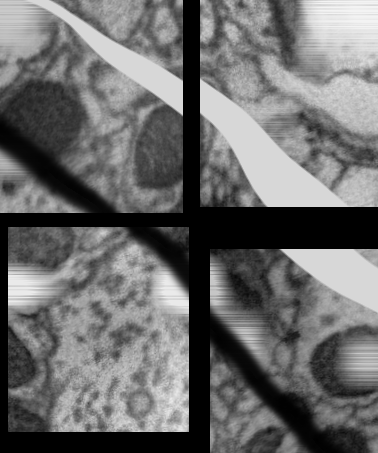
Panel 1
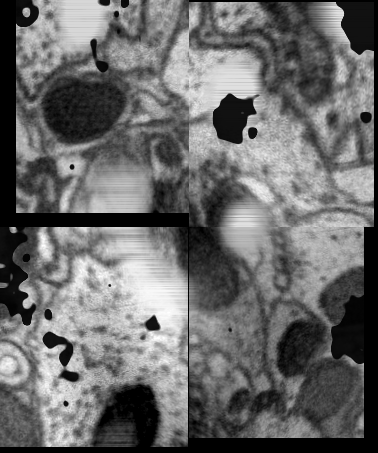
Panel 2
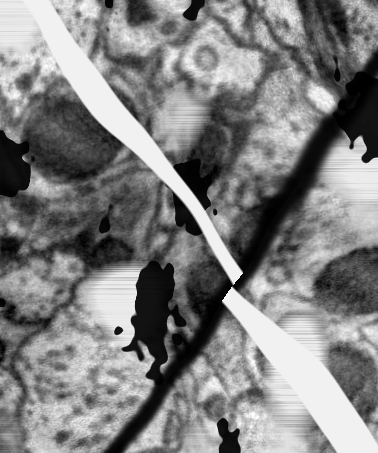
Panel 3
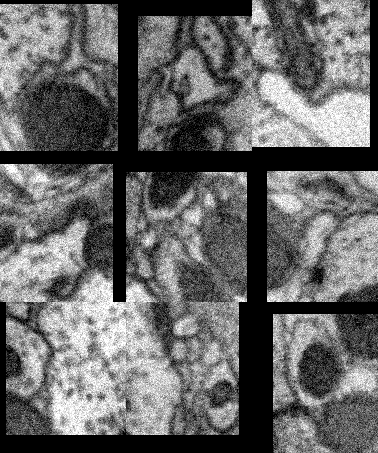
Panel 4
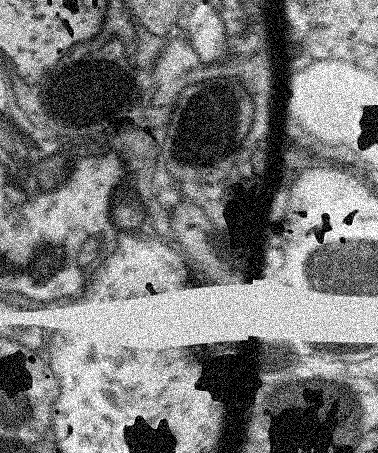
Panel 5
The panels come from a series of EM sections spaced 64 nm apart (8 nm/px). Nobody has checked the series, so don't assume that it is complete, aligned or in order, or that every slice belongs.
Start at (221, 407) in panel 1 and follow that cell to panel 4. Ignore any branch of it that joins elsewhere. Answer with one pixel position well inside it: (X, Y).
(178, 353)

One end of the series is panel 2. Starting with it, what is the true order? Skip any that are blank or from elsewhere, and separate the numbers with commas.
2, 3, 4, 5, 1

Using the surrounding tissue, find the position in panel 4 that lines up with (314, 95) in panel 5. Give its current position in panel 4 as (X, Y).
(339, 123)

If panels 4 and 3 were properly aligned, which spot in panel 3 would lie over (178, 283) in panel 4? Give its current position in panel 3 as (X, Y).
(187, 287)

